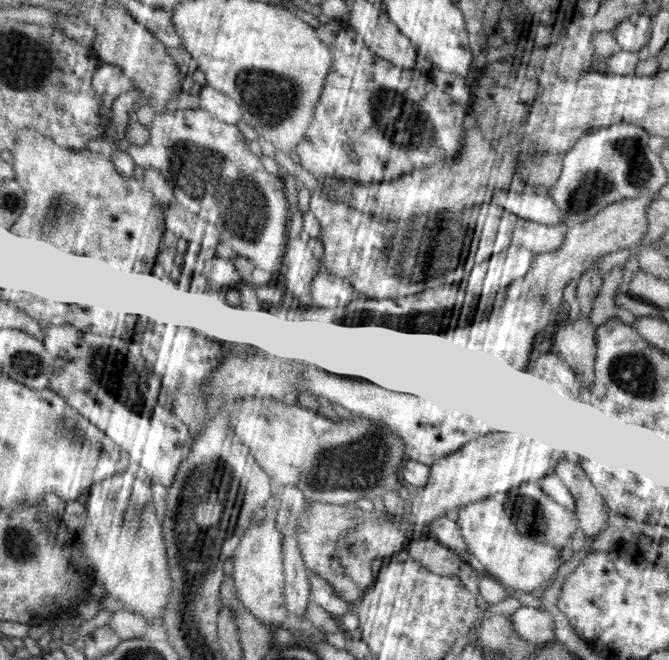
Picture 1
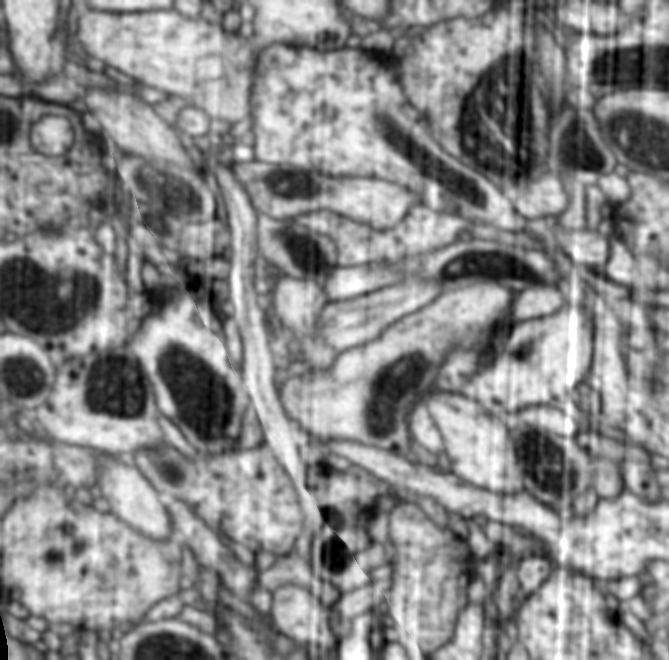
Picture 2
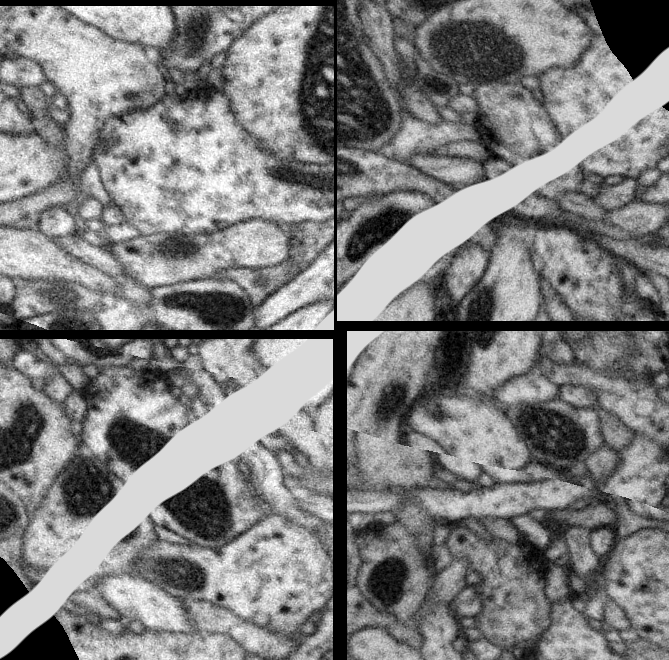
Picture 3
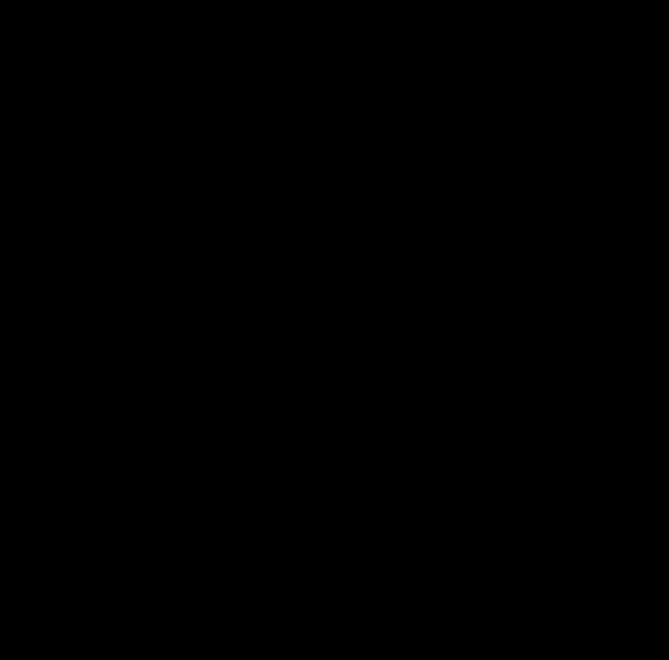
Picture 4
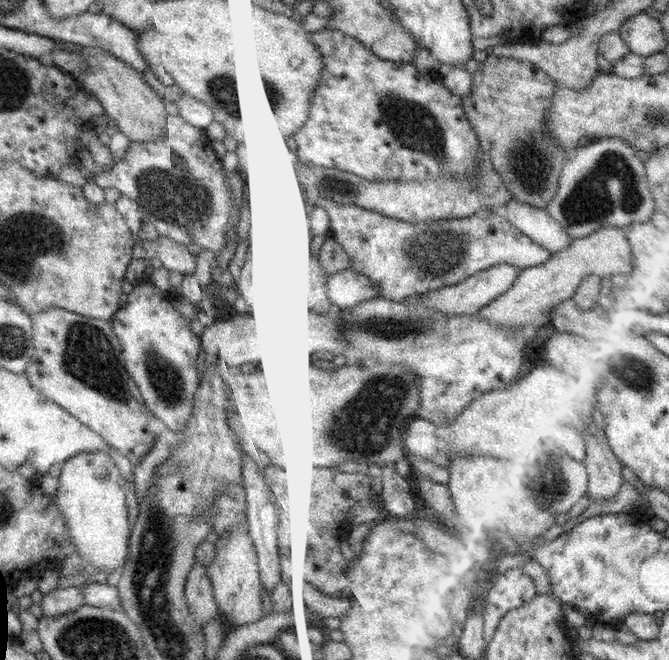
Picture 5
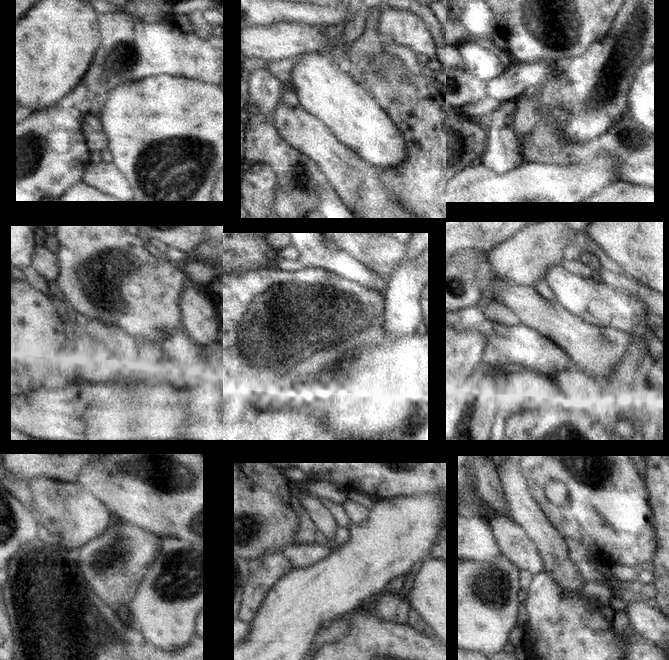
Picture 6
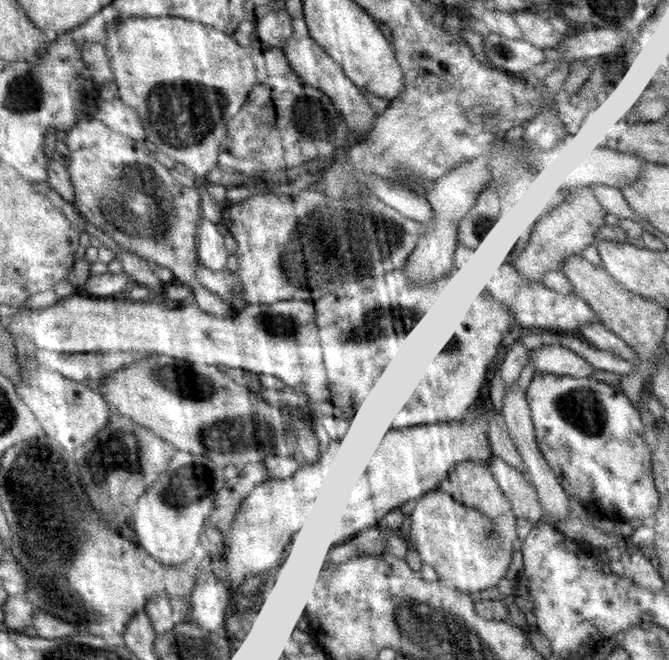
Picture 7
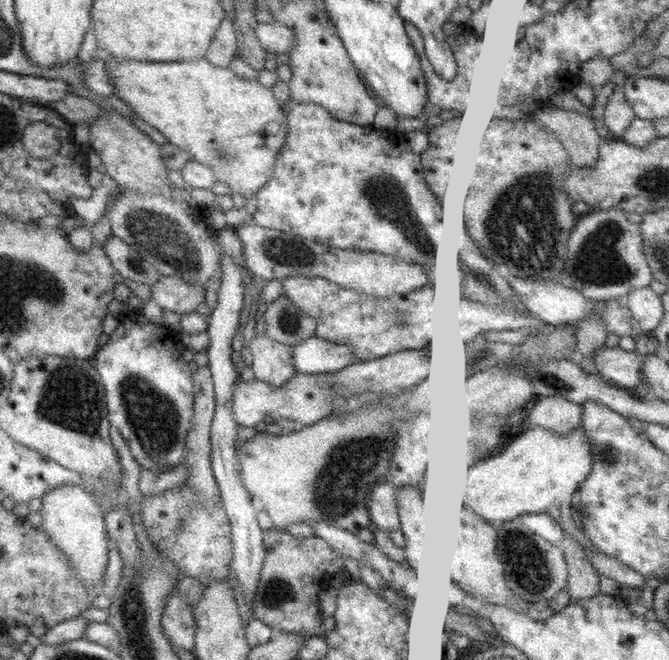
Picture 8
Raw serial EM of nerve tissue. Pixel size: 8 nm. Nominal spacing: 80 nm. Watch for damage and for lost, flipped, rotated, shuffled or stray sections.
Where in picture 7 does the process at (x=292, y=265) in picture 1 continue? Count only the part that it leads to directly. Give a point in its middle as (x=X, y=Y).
(x=211, y=252)

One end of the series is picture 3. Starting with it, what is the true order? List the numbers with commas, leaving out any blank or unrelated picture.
3, 2, 8, 5, 1, 7, 6

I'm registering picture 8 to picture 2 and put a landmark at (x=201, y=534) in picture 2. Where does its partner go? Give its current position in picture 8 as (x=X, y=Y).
(x=132, y=555)

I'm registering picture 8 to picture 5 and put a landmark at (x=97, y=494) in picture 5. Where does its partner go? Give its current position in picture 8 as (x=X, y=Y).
(x=81, y=534)

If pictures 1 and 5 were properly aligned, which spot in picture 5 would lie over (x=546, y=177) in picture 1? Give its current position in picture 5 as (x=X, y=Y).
(x=540, y=188)

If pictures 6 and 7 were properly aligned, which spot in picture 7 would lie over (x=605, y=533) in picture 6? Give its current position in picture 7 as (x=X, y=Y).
(x=608, y=487)

